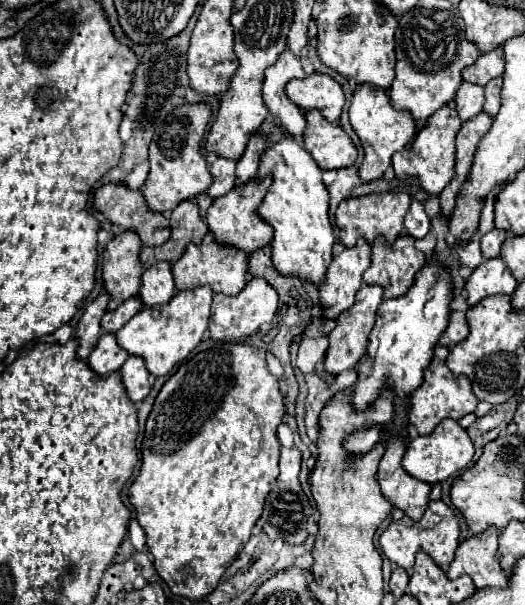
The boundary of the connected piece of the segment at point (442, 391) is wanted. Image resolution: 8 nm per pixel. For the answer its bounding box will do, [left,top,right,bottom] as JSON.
[409,347,479,435]

